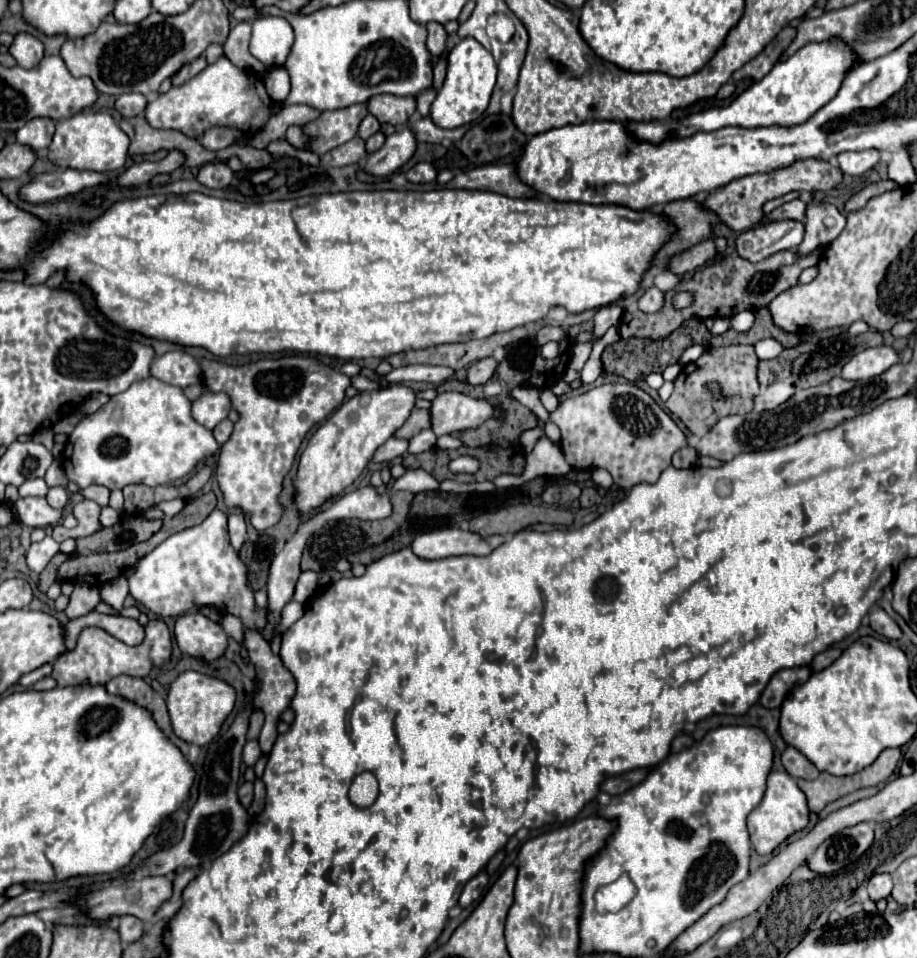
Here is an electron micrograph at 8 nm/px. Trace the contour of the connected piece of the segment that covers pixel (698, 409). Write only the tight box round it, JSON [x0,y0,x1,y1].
[664,346,758,436]

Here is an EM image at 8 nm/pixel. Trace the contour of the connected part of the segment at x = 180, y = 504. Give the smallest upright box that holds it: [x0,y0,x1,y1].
[160,498,186,516]

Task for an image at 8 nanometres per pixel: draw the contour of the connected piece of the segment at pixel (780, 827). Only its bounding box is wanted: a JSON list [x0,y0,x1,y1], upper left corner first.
[748,772,808,854]

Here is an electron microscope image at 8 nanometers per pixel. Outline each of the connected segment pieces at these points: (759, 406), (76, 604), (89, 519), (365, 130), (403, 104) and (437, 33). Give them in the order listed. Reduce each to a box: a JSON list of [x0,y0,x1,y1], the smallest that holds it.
[[754,380,794,412],[66,584,100,618],[74,500,100,536],[358,114,380,140],[368,94,416,124],[426,22,446,58]]

